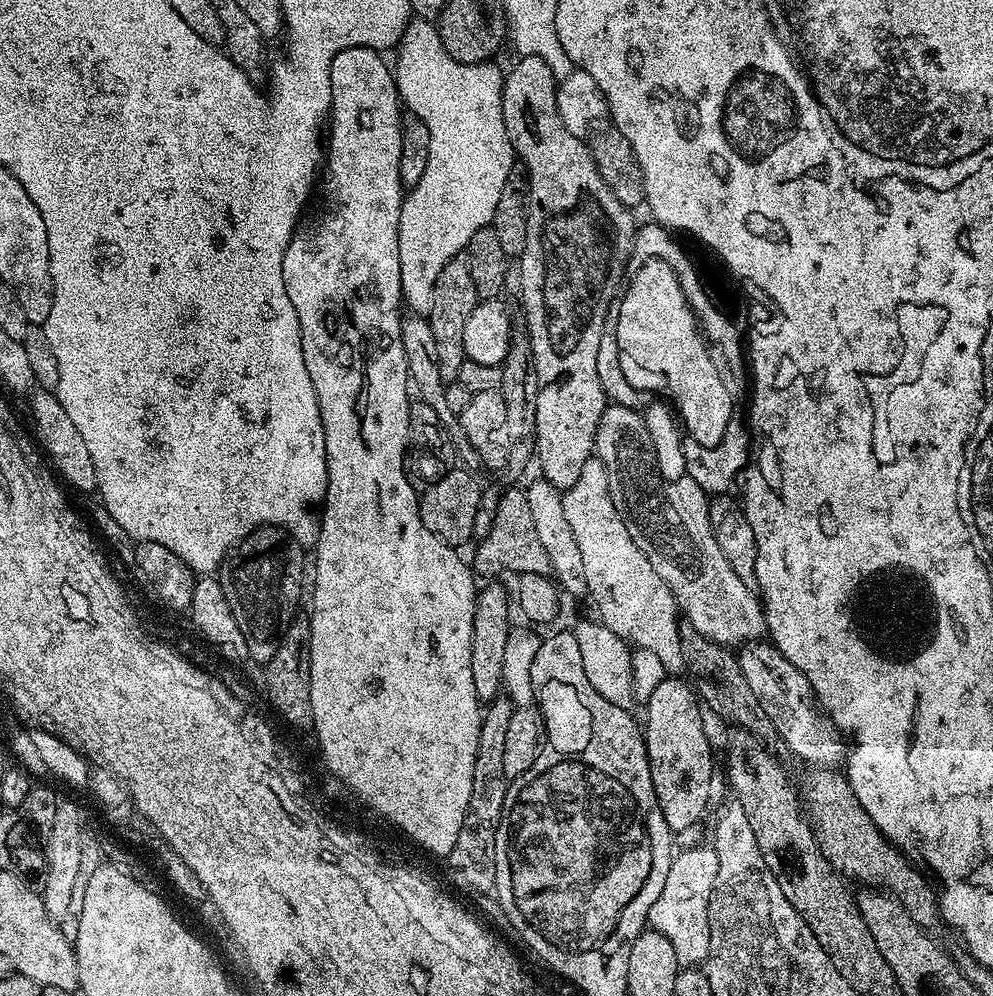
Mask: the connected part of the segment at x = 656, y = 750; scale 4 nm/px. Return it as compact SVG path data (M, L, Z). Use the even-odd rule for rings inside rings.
M665 678L646 701L648 721L643 721L644 742L648 746L654 794L666 826L673 834L692 828L704 816L712 796L712 748L700 717L702 704L691 683Z

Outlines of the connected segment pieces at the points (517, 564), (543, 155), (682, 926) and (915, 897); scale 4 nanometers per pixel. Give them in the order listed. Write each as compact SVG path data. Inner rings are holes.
M523 487L508 488L499 493L499 502L494 514L494 526L490 526L490 534L482 538L475 545L476 553L470 556L473 569L488 568L489 577L500 578L503 572L511 574L538 574L539 576L552 576L550 554L542 547L538 533L534 531L534 518L530 518L530 502L528 493Z
M521 56L516 60L512 73L509 71L504 78L504 89L500 91L502 98L502 118L506 122L506 134L512 143L512 151L518 157L528 174L528 221L526 222L526 246L518 257L520 264L520 300L524 303L522 319L528 328L528 337L532 347L532 364L536 368L535 380L542 378L542 382L550 382L542 396L536 396L536 462L540 464L541 477L563 492L574 486L582 467L591 459L595 449L596 431L598 422L602 418L606 407L606 397L602 390L602 382L598 382L598 342L604 333L604 326L609 319L608 307L613 307L618 296L624 276L624 263L629 263L632 254L632 243L636 237L637 221L632 221L633 213L624 207L618 198L606 186L602 174L598 174L598 166L594 166L591 147L581 137L570 134L566 126L562 126L562 114L558 114L556 101L556 85L558 81L551 74L551 68L540 57Z
M715 847L688 848L685 852L677 851L672 858L666 886L662 886L662 894L658 894L658 902L654 902L654 906L650 906L648 924L651 931L662 934L670 942L670 946L674 946L674 954L681 966L700 966L707 961L710 950L708 907L710 906L710 894L712 893L714 878L718 878L718 854Z
M809 767L807 771L800 784L798 780L798 792L816 845L822 850L826 862L830 862L832 869L840 873L845 881L857 880L857 885L887 890L921 928L932 930L936 923L939 925L942 913L933 881L874 826L866 810L862 810L858 798L854 798L847 775L828 768Z

